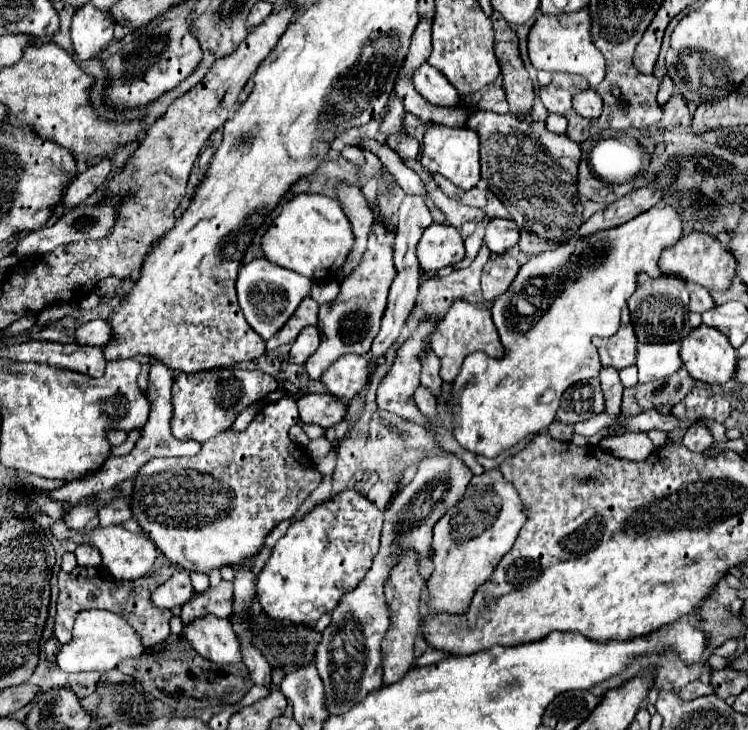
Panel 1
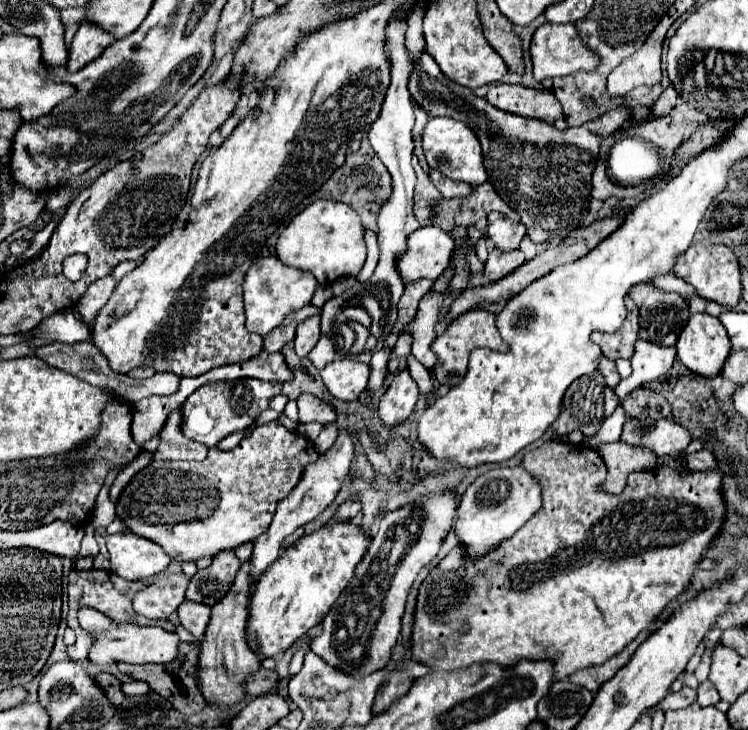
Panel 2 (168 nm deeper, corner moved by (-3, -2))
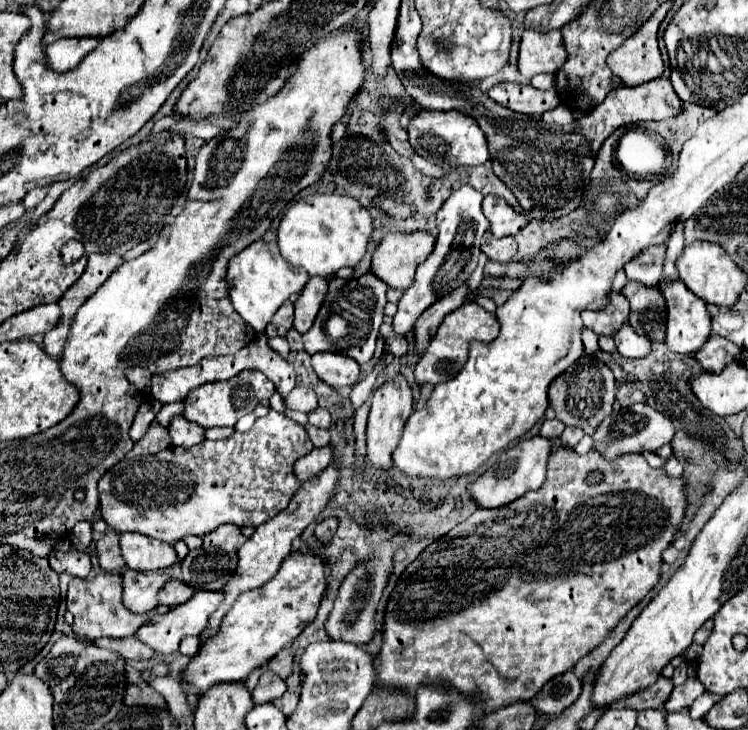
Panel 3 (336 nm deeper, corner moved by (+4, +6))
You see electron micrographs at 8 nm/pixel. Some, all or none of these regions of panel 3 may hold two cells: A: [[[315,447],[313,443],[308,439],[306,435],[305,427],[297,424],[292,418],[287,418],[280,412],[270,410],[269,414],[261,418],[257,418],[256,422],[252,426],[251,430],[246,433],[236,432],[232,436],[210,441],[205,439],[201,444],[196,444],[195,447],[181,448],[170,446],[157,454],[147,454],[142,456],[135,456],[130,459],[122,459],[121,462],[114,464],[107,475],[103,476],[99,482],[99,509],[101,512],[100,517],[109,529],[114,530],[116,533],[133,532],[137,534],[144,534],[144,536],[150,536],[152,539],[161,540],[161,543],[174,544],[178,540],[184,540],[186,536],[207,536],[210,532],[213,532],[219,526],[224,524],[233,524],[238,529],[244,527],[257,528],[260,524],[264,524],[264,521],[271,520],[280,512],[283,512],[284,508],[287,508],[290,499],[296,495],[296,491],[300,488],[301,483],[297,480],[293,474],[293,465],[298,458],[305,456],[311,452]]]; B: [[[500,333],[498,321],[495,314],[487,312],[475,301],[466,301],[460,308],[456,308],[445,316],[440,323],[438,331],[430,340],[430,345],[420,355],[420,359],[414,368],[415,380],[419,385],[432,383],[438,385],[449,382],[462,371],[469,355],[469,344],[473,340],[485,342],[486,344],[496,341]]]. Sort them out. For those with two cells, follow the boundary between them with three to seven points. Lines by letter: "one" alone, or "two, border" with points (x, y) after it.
A: one
B: one

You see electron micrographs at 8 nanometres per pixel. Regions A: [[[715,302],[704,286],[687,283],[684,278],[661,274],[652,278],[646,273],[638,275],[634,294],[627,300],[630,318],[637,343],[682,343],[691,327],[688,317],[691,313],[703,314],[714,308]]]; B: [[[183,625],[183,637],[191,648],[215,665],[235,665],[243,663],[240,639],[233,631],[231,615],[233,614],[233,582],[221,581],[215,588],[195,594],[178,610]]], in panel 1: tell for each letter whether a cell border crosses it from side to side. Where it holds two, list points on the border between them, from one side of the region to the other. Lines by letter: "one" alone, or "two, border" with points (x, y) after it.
A: two, border (687, 283), (688, 308), (691, 312)
B: two, border (229, 618), (208, 614), (183, 627)

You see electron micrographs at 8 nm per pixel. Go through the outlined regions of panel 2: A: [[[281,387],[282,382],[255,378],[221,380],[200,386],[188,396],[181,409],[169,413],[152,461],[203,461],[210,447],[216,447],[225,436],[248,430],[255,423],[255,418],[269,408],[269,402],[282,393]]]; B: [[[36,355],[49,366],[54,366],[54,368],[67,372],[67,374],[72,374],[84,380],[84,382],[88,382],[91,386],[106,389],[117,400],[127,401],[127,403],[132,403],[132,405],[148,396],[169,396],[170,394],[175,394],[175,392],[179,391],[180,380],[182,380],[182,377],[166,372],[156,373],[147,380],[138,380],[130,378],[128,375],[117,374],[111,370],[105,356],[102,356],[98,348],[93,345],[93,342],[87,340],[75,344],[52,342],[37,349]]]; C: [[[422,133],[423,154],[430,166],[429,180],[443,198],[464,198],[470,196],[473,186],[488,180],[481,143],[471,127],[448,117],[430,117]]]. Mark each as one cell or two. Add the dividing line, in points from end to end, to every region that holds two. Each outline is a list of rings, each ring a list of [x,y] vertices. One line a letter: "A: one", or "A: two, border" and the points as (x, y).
A: two, border (181, 409), (182, 433), (188, 438), (206, 444), (209, 447)
B: one
C: two, border (431, 169), (438, 169), (444, 175), (469, 183), (472, 186)

